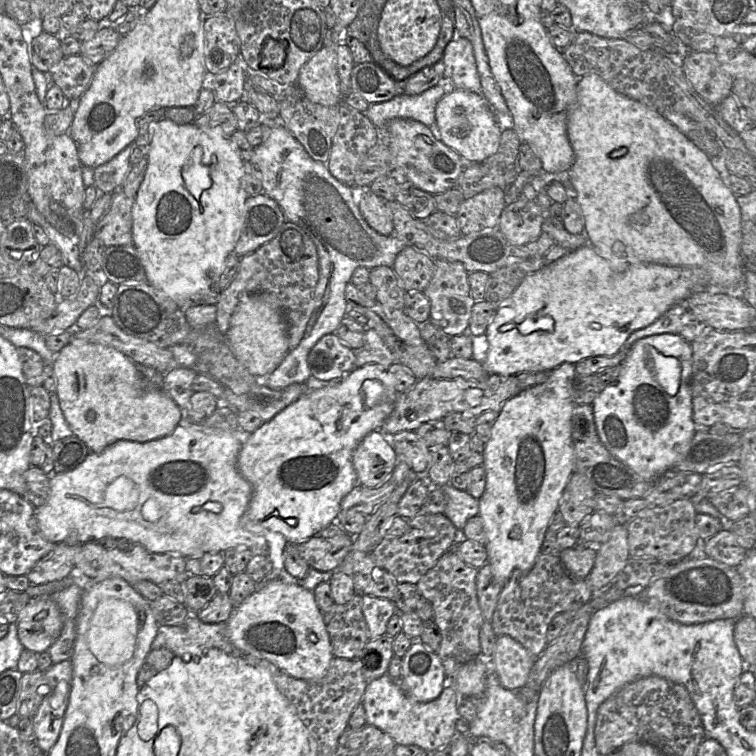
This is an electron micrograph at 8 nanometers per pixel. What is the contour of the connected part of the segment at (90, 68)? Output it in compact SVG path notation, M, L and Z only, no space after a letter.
M80 54L64 57L49 73L51 83L57 85L67 100L79 99L87 90L95 67Z

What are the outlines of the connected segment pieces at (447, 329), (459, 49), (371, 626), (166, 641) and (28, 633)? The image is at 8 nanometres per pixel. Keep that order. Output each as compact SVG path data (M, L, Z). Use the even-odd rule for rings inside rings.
M436 259L433 276L423 293L430 304L431 324L449 337L467 333L475 300L471 296L468 272L462 263Z
M455 37L451 40L445 48L441 62L444 65L444 75L438 84L444 87L445 93L454 89L481 93L481 81L477 71L473 46L468 39Z
M369 595L362 596L362 611L370 639L385 635L388 621L397 613L393 601Z
M195 615L176 626L159 626L151 649L167 648L175 656L191 655L198 657L211 648L246 659L248 661L266 661L253 657L236 648L226 636L226 623L204 623Z
M51 597L30 598L17 619L17 633L24 649L37 654L48 652L59 637L63 616Z

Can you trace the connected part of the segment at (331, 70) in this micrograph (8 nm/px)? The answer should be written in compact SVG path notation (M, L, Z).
M337 46L323 47L300 69L297 84L313 103L339 106L344 101L337 72Z

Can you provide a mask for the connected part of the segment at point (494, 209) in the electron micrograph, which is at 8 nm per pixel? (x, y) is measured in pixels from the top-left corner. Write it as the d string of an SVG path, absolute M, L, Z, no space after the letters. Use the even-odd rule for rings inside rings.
M498 187L465 198L455 215L461 234L497 227L505 205L505 191Z

